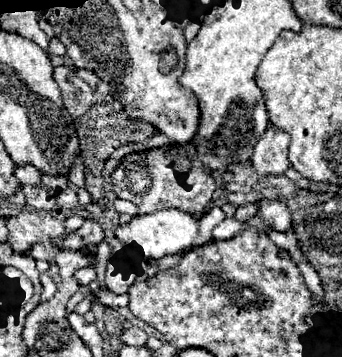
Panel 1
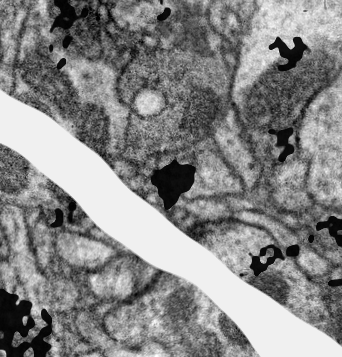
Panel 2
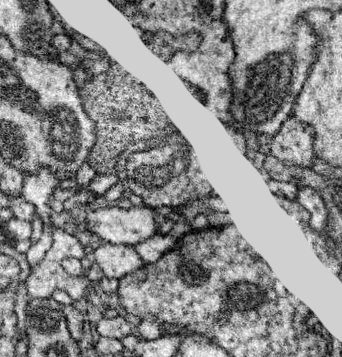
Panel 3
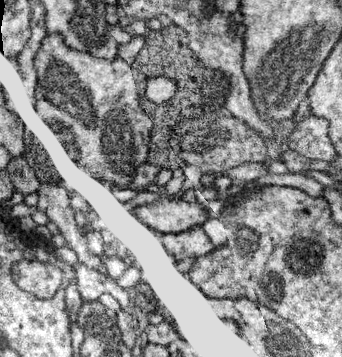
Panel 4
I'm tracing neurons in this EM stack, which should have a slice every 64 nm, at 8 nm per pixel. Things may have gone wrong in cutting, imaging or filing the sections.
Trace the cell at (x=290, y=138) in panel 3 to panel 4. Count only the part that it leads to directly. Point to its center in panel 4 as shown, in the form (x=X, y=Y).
(x=310, y=140)

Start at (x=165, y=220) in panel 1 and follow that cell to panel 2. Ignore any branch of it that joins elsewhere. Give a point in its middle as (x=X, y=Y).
(x=81, y=252)

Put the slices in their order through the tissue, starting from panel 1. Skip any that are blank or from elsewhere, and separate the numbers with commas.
1, 3, 4, 2

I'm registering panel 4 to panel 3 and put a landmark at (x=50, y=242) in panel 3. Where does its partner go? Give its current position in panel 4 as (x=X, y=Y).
(x=96, y=248)

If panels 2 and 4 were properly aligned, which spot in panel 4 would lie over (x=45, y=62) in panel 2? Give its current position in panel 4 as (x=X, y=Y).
(x=66, y=78)

